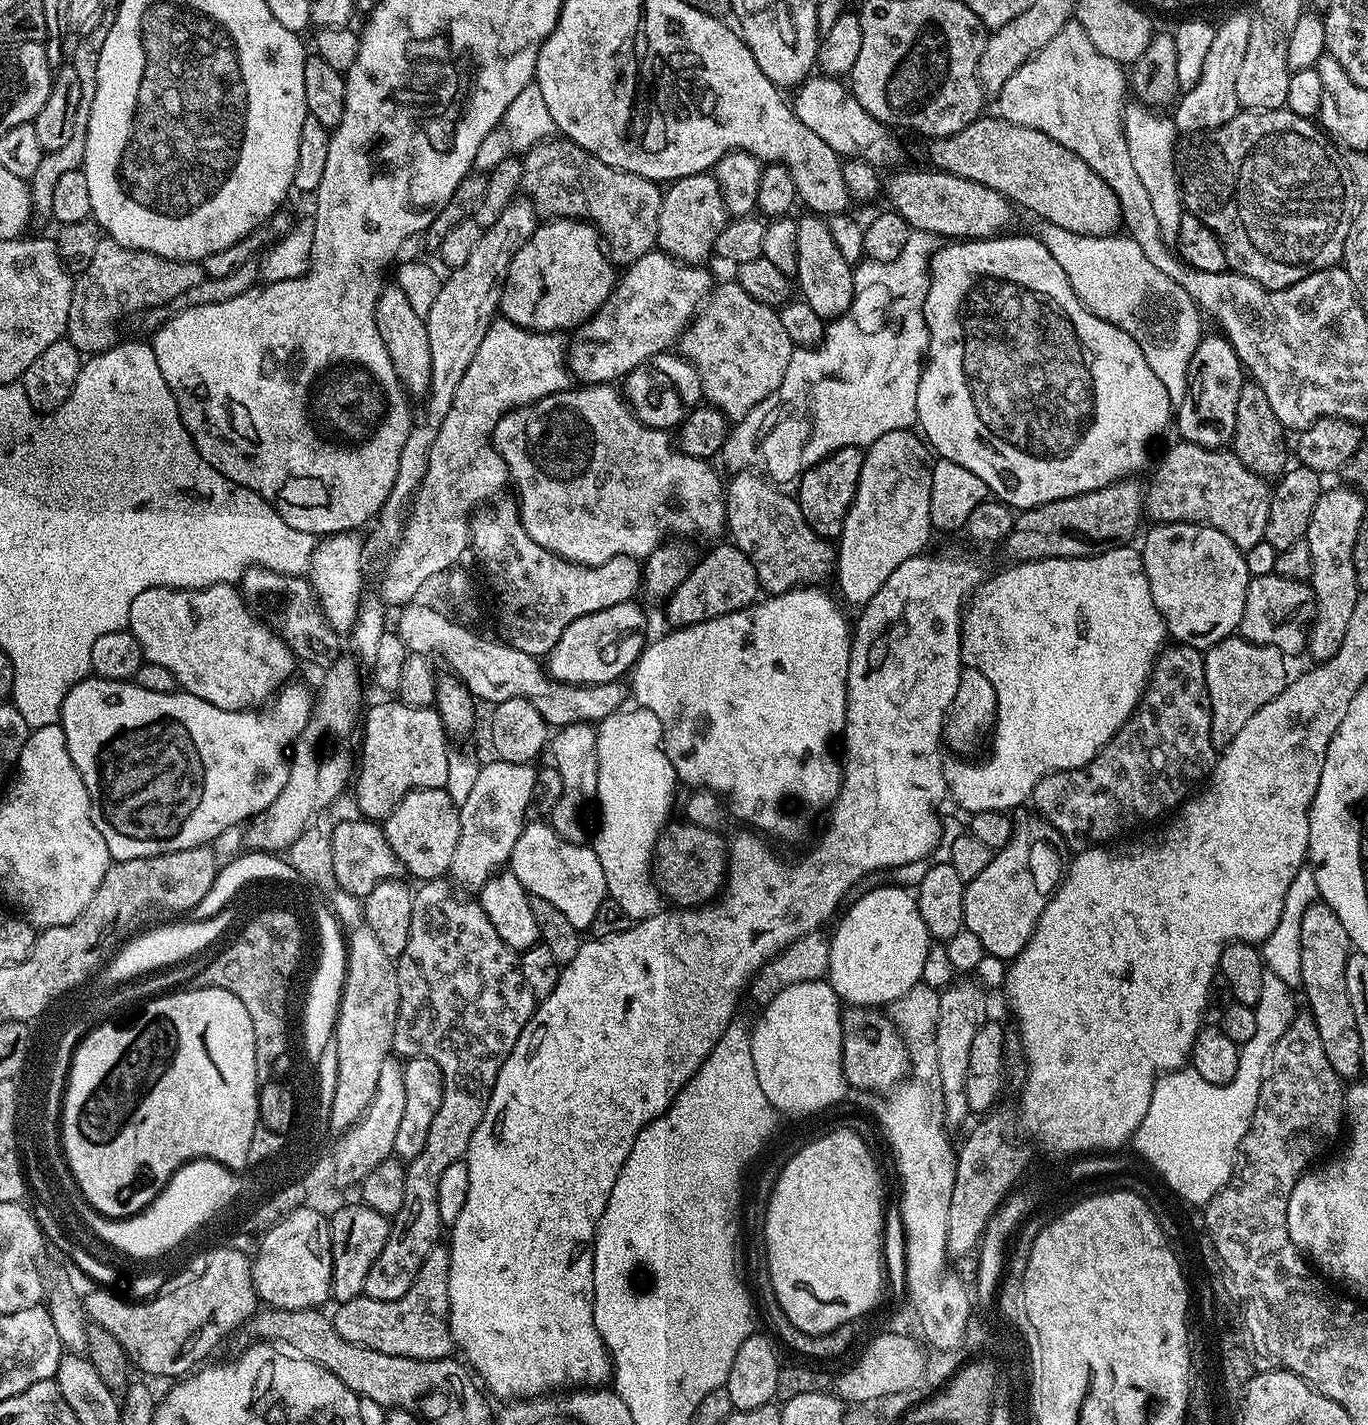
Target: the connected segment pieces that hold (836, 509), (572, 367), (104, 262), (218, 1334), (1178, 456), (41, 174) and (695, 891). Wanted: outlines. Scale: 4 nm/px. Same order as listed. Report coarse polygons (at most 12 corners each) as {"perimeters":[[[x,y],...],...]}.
{"perimeters":[[[840,448],[798,481],[800,509],[839,537],[856,497],[863,451]],[[659,250],[627,265],[575,329],[584,386],[669,351],[713,291]],[[101,238],[75,277],[66,339],[117,343],[116,323],[171,305],[206,279]],[[252,1260],[127,1304],[104,1286],[87,1319],[136,1372],[183,1377],[258,1311]],[[1176,442],[1146,516],[1264,539],[1269,481],[1235,452]],[[110,23],[83,33],[70,56],[82,85],[74,135],[45,152],[30,178],[33,213],[51,213],[58,178],[83,169],[98,58]],[[669,823],[651,871],[669,905],[698,908],[726,884],[719,831]]]}

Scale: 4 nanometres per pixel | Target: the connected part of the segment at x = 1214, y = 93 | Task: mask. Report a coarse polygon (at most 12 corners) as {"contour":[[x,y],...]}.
{"contour":[[1252,17],[1219,21],[1198,86],[1175,101],[1181,133],[1230,122],[1241,111],[1238,70]]}

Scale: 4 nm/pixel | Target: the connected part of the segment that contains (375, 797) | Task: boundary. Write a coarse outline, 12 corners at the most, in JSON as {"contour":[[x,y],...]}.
{"contour":[[384,698],[362,716],[356,808],[380,822],[447,782],[435,707]]}

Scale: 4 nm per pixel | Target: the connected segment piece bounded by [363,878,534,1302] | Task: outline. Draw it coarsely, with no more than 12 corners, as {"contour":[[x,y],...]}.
{"contour":[[444,878],[412,894],[392,1052],[444,1085],[363,1295],[437,1247],[463,1160],[534,1011],[517,953]]}

